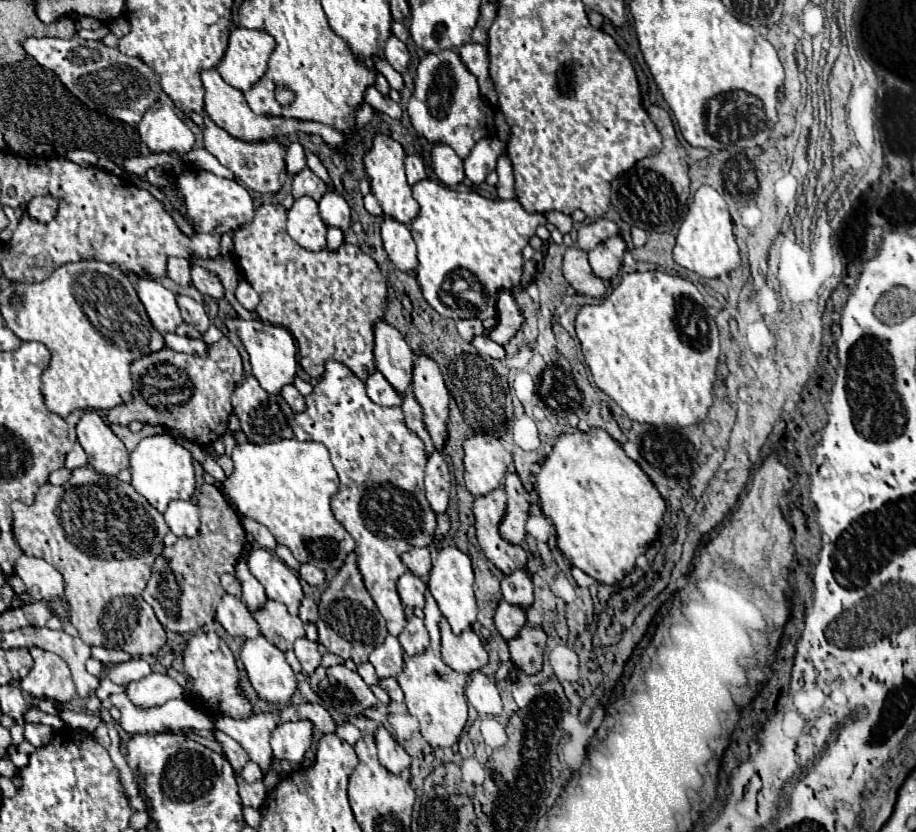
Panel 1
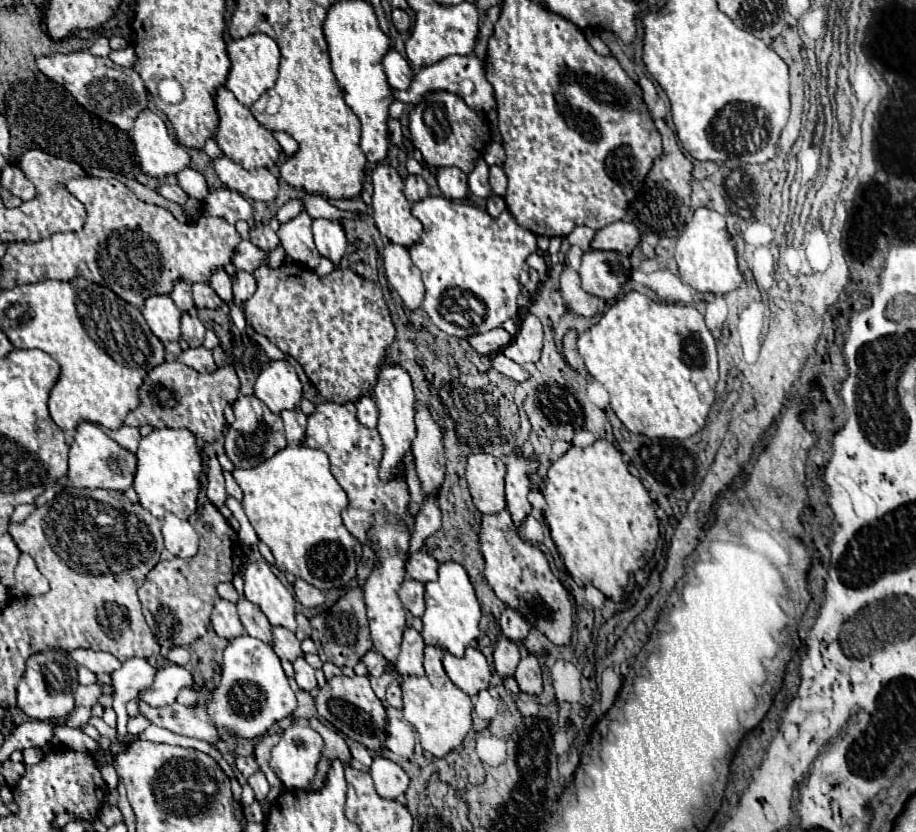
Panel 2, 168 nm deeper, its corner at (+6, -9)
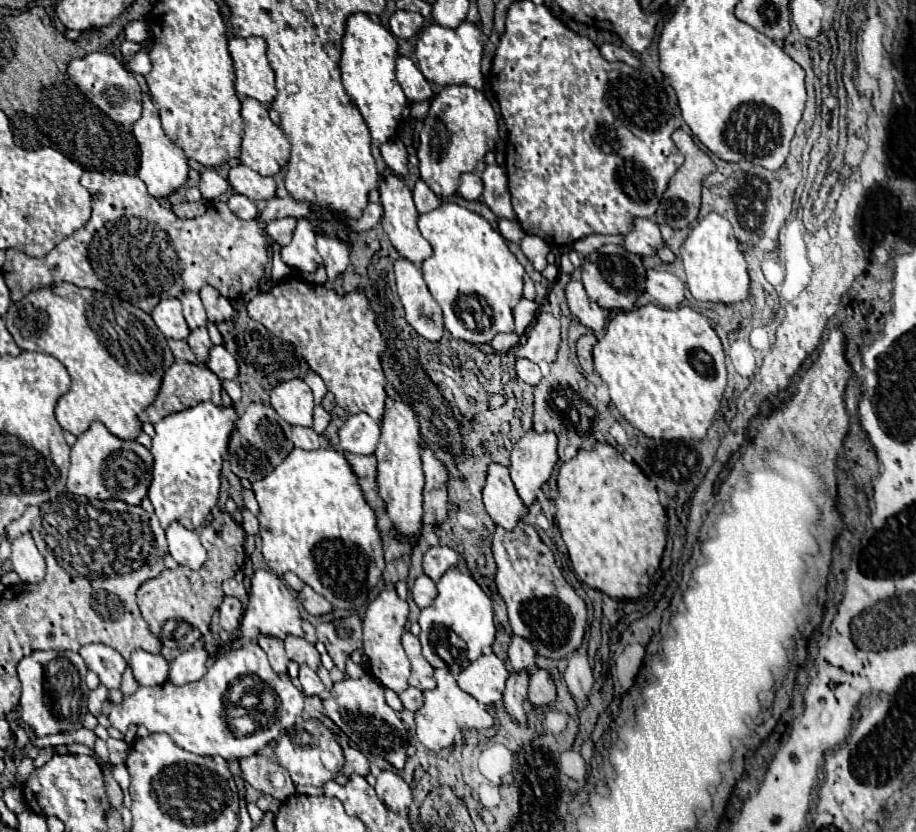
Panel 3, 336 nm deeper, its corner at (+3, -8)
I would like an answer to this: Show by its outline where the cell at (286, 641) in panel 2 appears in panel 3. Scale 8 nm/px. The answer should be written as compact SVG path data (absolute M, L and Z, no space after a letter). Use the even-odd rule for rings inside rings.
M288 635L288 637L284 639L284 645L286 645L286 655L288 655L292 661L296 661L298 665L308 663L310 669L318 669L318 667L320 667L320 655L318 655L316 647L314 647L312 643L308 643L306 639Z

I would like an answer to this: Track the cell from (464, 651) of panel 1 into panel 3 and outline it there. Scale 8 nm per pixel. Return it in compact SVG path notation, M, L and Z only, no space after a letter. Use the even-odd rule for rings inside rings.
M484 653L480 659L472 661L466 669L456 675L460 689L470 693L478 703L492 705L502 699L504 681L508 677L508 669L504 661L500 661L494 653Z

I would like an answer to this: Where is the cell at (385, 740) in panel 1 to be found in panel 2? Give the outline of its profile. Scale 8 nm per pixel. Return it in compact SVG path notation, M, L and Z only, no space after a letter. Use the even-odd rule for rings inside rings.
M377 756L373 760L371 778L375 782L375 792L381 798L389 800L397 800L399 796L403 796L409 786L409 776L403 772L403 768L383 756Z

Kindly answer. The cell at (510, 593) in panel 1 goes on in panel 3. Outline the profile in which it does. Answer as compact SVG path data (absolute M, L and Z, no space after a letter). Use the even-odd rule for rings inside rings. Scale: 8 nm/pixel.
M512 635L510 649L508 649L508 659L510 659L510 669L512 671L530 671L534 667L534 655L536 651L532 649L530 641L524 641L520 635Z

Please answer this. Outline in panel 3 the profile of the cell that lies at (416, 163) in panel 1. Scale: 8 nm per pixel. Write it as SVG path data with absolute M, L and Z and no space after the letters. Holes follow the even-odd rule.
M418 179L418 181L416 181L412 195L414 195L416 209L418 209L420 213L432 211L432 209L436 209L436 207L440 205L440 199L436 197L436 193L432 193L432 189L430 189L422 179Z

